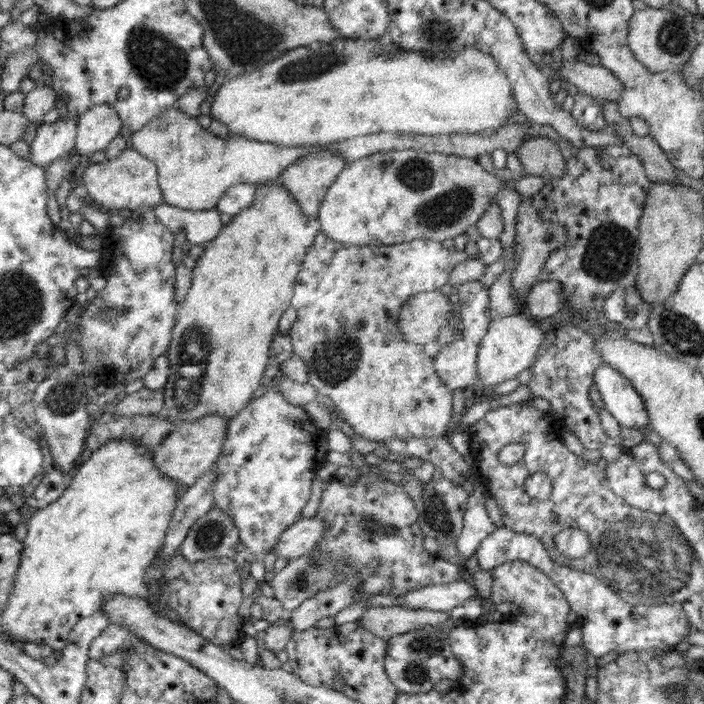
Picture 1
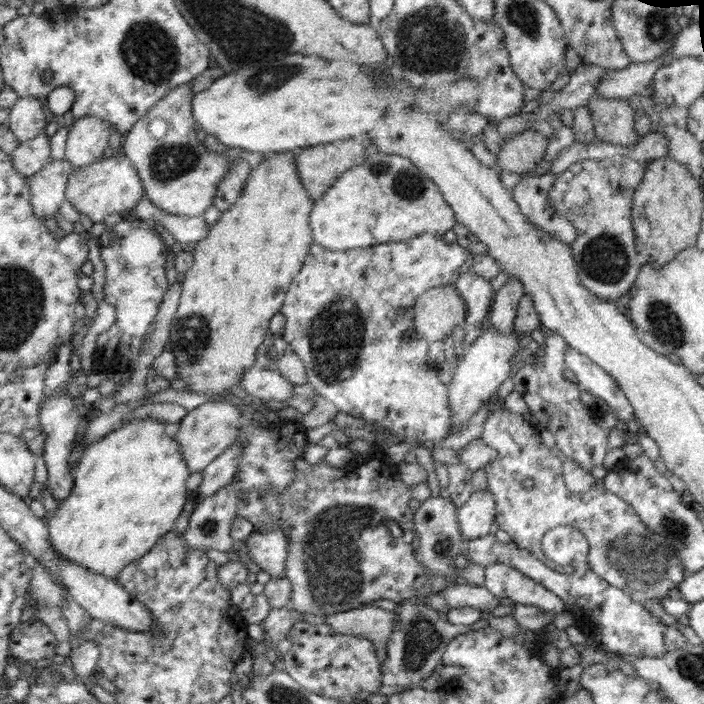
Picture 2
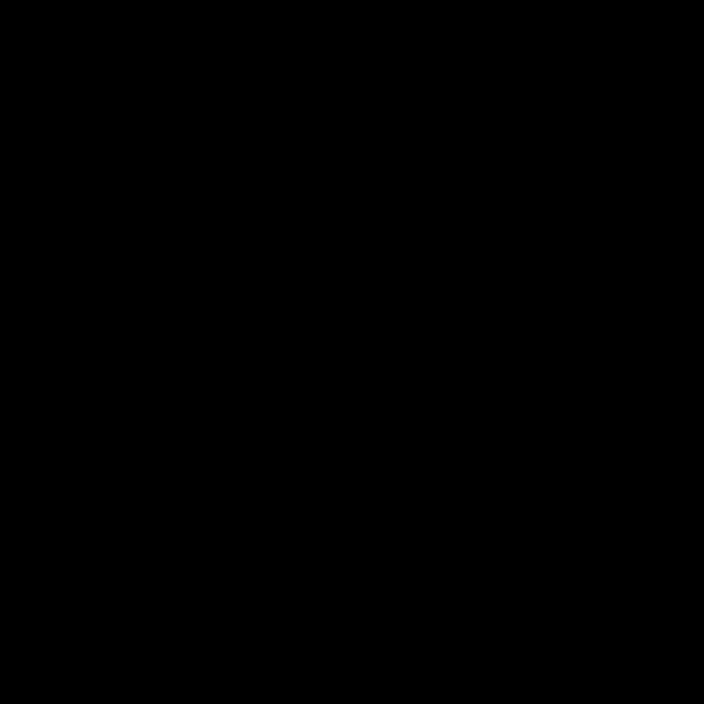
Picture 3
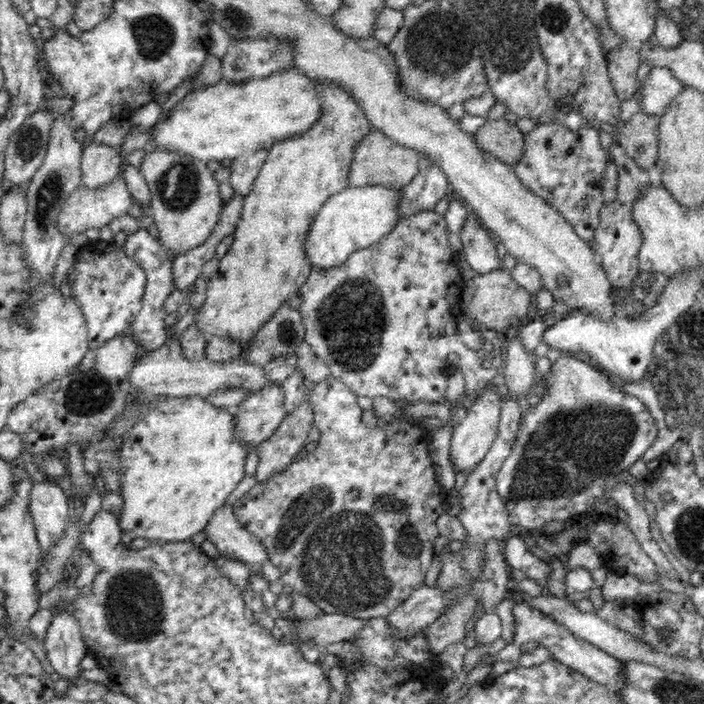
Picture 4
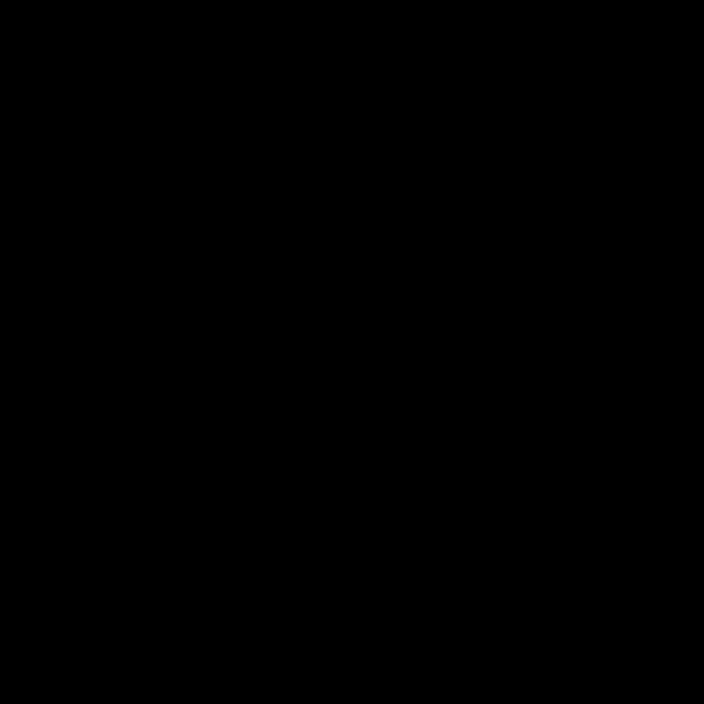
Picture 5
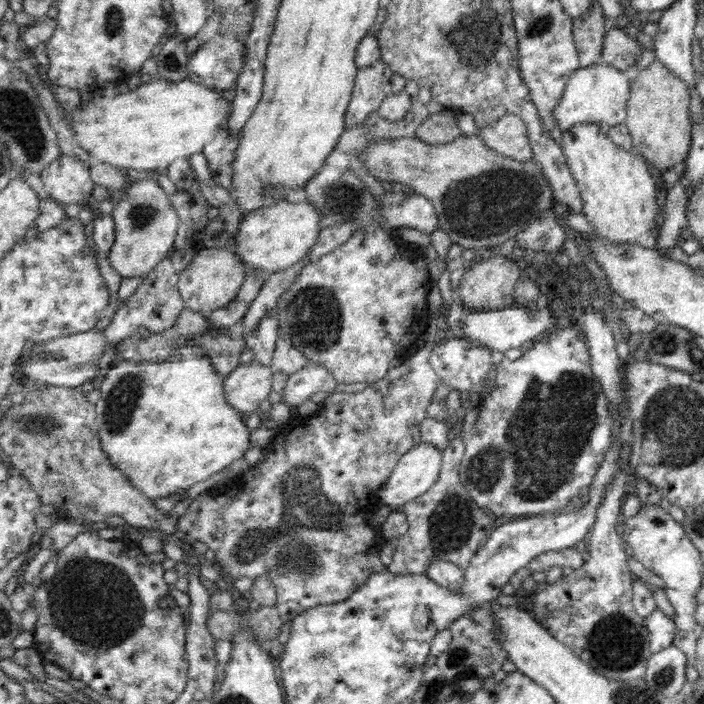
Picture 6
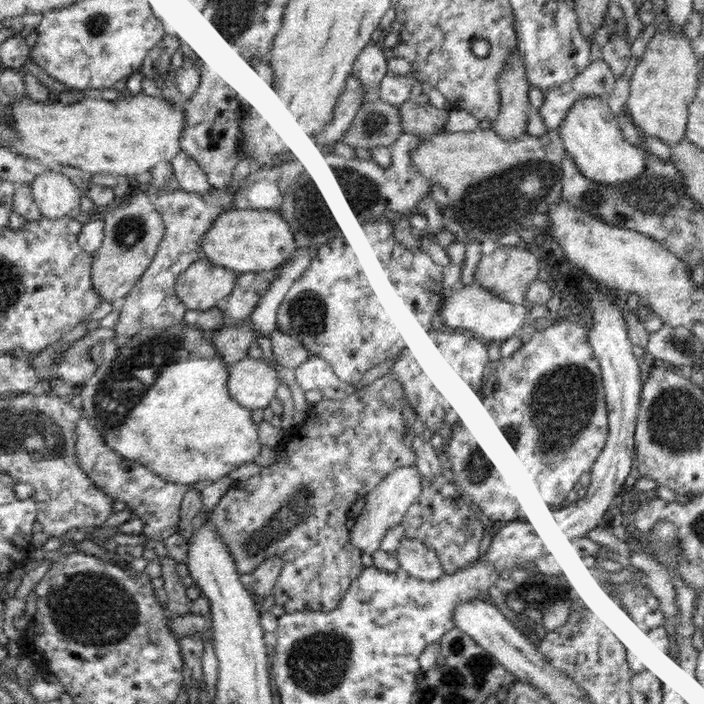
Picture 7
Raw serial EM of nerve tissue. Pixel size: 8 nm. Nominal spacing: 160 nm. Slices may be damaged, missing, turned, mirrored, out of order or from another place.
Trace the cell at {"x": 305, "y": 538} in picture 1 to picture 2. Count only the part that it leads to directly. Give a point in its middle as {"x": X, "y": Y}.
{"x": 269, "y": 550}

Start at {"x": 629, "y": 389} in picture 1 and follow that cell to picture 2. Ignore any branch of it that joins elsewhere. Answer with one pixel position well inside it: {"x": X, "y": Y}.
{"x": 587, "y": 374}

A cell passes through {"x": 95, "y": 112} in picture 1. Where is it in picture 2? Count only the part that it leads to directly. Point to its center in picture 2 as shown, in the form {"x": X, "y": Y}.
{"x": 88, "y": 140}

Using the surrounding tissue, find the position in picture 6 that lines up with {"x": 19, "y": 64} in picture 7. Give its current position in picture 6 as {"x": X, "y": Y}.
{"x": 31, "y": 55}

